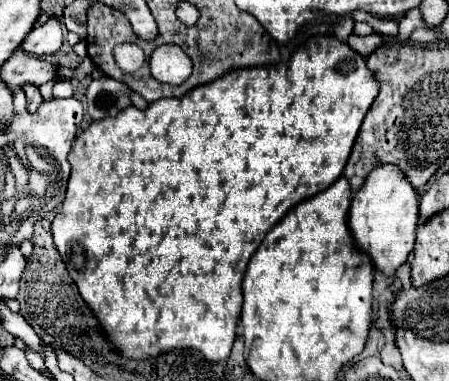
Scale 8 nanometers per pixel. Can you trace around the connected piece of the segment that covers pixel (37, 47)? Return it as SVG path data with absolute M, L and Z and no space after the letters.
M50 16L46 24L42 24L40 28L34 28L28 34L22 48L36 54L36 56L44 56L44 54L52 54L52 52L60 50L62 42L64 42L62 24L56 16Z

